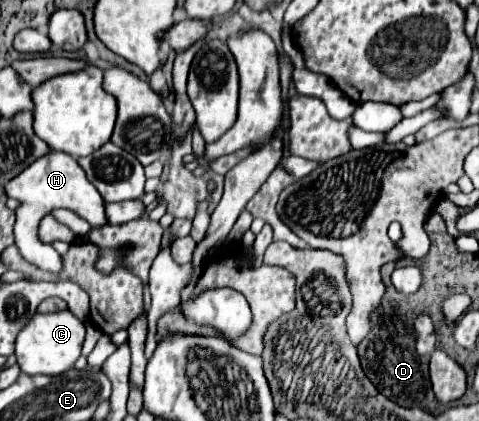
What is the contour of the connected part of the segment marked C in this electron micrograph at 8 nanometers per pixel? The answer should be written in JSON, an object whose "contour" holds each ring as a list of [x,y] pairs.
{"contour":[[[58,311],[48,315],[36,313],[16,339],[16,363],[26,375],[62,375],[72,369],[76,359],[82,355],[84,337],[86,321],[76,319],[70,311]]]}

